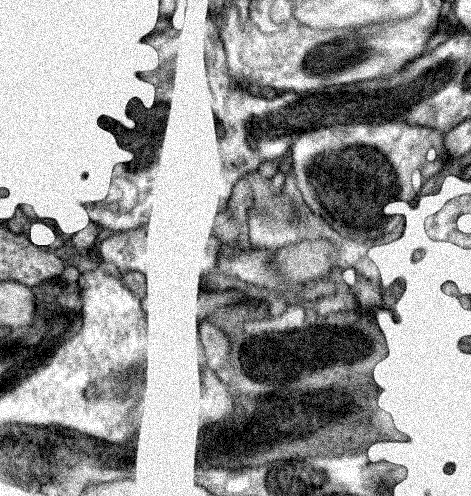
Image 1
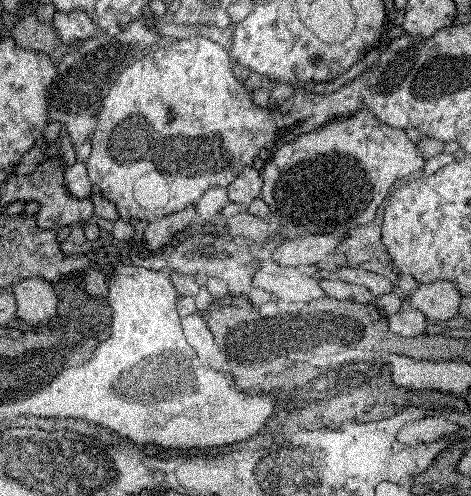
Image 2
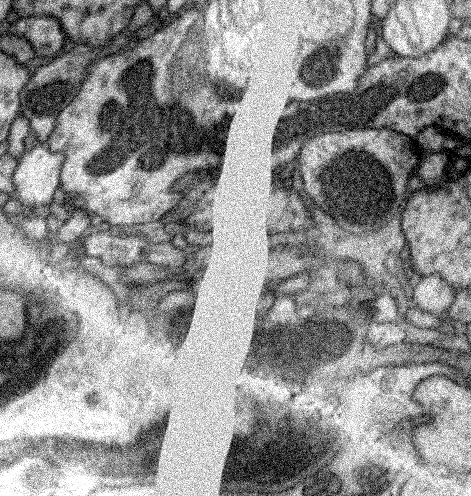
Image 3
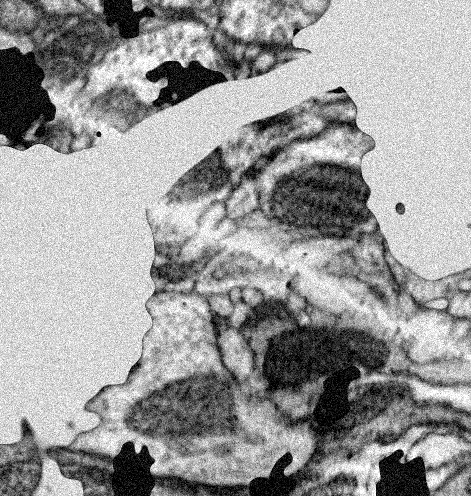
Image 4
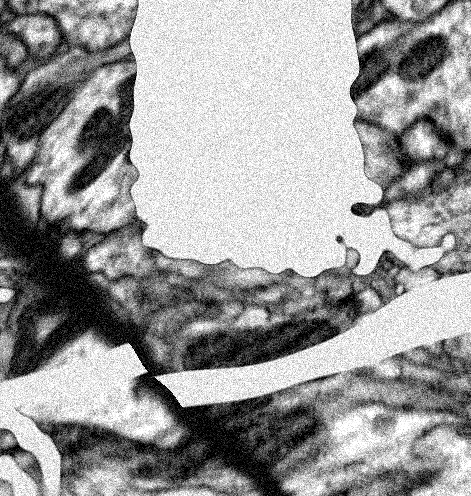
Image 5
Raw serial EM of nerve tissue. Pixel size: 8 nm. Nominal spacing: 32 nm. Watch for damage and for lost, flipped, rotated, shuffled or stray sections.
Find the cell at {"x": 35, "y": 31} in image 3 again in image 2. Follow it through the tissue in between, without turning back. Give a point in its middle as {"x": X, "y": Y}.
{"x": 72, "y": 26}

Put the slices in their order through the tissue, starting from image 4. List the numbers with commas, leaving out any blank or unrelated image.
4, 2, 1, 5, 3

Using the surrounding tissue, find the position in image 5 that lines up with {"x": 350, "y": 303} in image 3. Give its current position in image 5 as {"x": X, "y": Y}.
{"x": 330, "y": 304}

